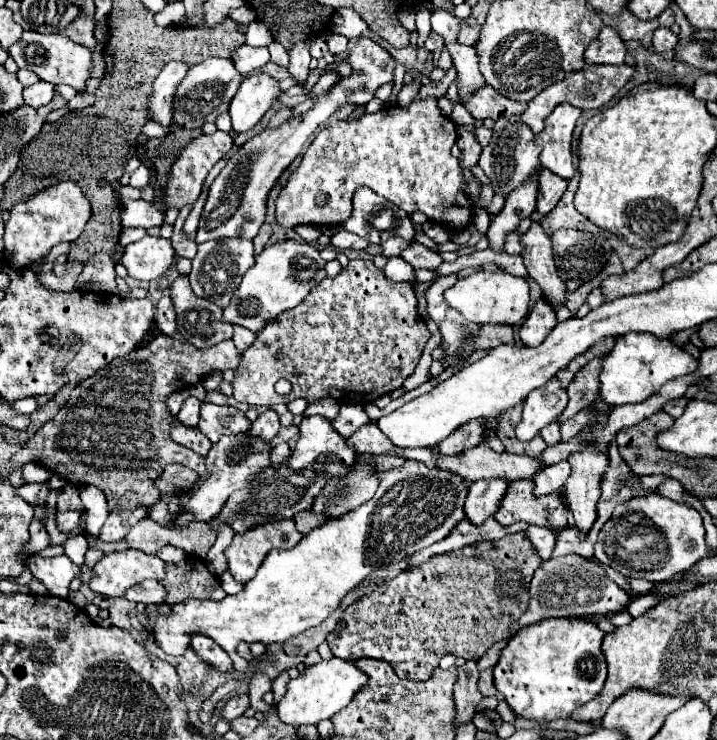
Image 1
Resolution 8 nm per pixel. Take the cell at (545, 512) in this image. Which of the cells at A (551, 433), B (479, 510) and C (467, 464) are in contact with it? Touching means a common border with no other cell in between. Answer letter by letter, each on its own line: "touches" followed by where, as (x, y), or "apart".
A: apart
B: touches (501, 499)
C: touches (519, 479)

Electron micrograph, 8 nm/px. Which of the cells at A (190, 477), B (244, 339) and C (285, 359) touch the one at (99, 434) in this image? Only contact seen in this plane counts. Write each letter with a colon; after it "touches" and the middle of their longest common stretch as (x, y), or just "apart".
A: touches (167, 467)
B: touches (235, 346)
C: touches (239, 361)

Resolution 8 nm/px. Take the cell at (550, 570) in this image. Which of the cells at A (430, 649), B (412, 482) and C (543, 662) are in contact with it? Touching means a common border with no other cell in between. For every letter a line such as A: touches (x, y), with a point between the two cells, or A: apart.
A: touches (529, 597)
B: apart
C: touches (552, 617)

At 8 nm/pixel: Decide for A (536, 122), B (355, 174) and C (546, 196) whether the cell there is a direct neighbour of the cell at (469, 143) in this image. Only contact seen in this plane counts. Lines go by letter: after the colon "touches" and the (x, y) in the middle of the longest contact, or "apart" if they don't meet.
A: apart
B: touches (458, 164)
C: apart

